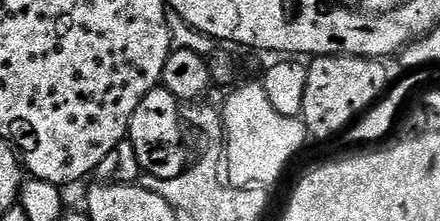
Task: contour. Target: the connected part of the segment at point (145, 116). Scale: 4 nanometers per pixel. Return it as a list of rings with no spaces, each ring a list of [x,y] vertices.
[[[158,86],[138,102],[134,118],[128,127],[128,140],[138,154],[138,162],[145,173],[149,172],[152,180],[178,178],[189,167],[188,152],[184,149],[184,132],[180,129],[181,101],[170,90]]]

